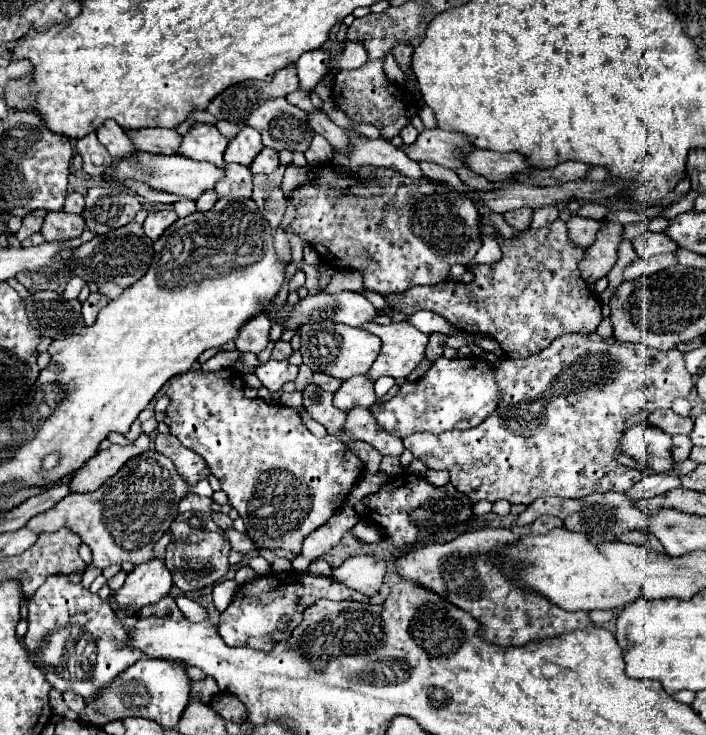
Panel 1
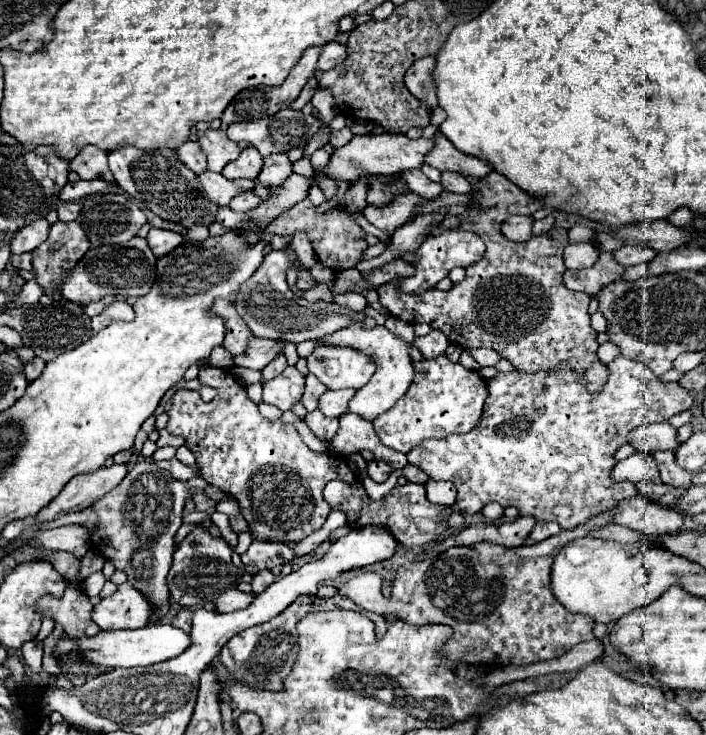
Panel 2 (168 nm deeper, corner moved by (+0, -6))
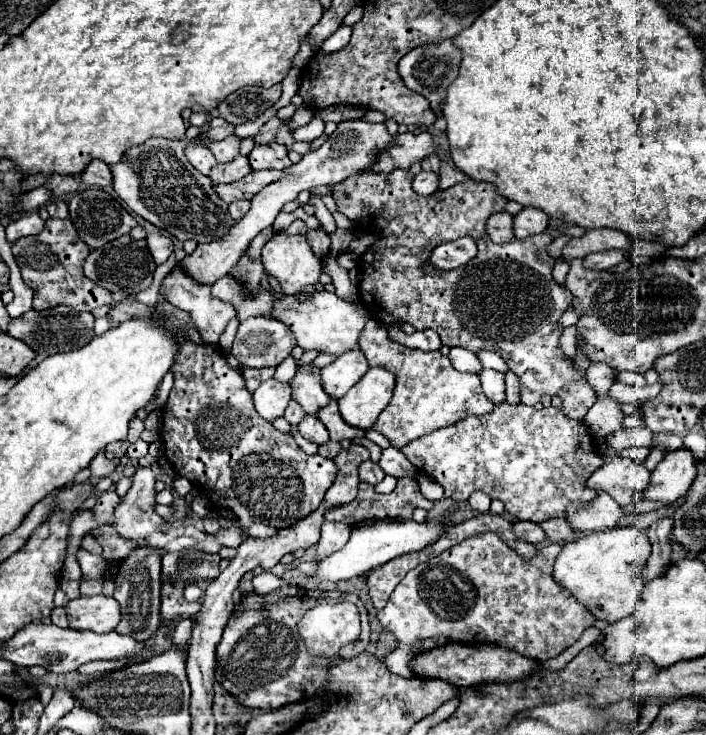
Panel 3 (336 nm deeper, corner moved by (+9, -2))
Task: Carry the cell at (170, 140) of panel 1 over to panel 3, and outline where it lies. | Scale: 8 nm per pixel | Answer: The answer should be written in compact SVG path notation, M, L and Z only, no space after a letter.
M185 140L185 156L187 156L187 160L201 172L201 174L209 174L209 170L217 164L215 162L215 158L213 158L213 154L205 148L205 146L201 146L201 144L197 144L195 140Z

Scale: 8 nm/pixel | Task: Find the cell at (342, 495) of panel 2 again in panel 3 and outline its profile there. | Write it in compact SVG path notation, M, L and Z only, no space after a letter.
M403 476L403 478L397 480L397 488L395 488L391 494L377 494L371 484L361 482L361 484L359 484L359 494L357 494L357 498L355 498L353 502L349 502L349 504L335 506L335 508L327 510L327 512L325 512L325 520L347 522L347 526L355 526L355 524L359 524L359 522L363 522L363 520L383 520L385 516L387 516L387 518L393 518L393 520L411 520L415 508L431 510L431 508L433 508L433 502L427 500L427 498L423 498L423 494L419 492L419 486L417 486L417 480L415 480L415 478Z

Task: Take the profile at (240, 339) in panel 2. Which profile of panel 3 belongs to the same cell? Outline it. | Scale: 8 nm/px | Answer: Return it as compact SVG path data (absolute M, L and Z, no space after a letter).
M175 268L171 274L165 276L165 280L163 280L163 284L161 284L161 292L163 292L165 298L169 298L169 302L173 302L173 306L185 310L185 312L193 318L193 322L195 322L199 334L203 336L203 340L205 340L207 344L219 344L219 338L221 338L221 334L223 334L227 322L229 322L231 318L235 318L233 306L229 306L227 302L221 302L219 298L211 296L211 288L209 288L209 286L197 284L193 278L189 278L187 274L183 274L183 272L177 270L177 268Z

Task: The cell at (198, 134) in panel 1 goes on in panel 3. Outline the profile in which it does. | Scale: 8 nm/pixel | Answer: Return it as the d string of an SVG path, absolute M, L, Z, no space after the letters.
M229 136L225 140L209 142L207 148L213 152L217 162L231 162L239 154L239 138L237 136Z

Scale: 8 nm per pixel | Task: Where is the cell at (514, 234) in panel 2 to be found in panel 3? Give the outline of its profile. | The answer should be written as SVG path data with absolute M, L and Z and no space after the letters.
M497 212L487 220L487 234L495 244L505 244L515 238L513 216L507 212Z

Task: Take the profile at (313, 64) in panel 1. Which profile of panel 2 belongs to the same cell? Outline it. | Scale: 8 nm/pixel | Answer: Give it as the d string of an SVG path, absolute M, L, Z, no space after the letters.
M328 42L320 54L318 60L318 70L330 70L338 64L342 64L348 56L348 46L340 44L340 42Z

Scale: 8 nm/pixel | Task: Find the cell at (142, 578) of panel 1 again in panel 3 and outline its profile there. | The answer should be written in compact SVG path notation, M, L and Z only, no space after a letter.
M81 596L67 604L71 628L109 632L121 620L121 606L113 596Z

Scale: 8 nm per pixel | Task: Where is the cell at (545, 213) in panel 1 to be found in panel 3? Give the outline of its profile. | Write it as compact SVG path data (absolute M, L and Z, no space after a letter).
M523 208L515 216L515 238L527 238L531 234L541 234L547 230L549 216L537 208Z

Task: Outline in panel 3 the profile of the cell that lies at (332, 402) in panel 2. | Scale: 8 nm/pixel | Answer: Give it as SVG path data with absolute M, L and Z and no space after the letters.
M301 366L291 380L291 388L293 388L293 400L297 400L301 408L309 414L317 414L331 402L331 396L321 386L317 370L305 370L305 366Z

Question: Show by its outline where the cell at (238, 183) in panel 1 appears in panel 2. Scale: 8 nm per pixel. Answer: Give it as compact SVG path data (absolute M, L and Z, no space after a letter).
M242 192L230 202L230 208L234 212L248 212L248 210L256 208L258 204L260 204L260 198L254 192Z

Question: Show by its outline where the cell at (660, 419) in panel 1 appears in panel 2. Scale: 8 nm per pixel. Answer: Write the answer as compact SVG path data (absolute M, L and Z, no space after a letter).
M656 422L650 426L638 426L630 432L630 444L644 454L658 450L676 450L676 430L668 422Z

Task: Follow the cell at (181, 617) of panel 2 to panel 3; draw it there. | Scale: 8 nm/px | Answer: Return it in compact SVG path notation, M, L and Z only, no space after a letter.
M189 618L179 620L179 622L175 624L175 628L173 628L173 644L187 642L187 640L191 638L191 628L193 628L193 624L191 624Z

